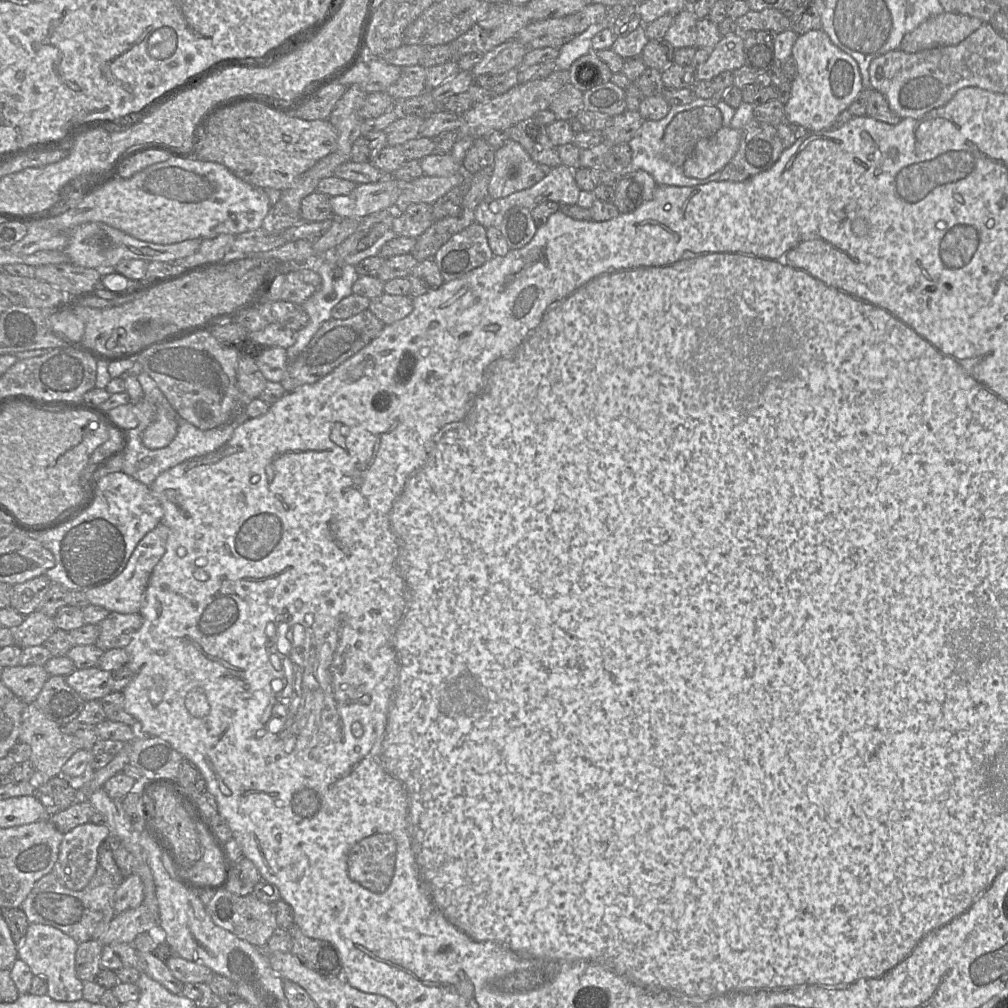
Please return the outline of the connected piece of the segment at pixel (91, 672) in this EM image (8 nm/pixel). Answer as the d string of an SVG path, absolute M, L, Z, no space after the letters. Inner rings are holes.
M98 666L76 669L66 676L67 684L85 701L100 700L112 692L114 673Z

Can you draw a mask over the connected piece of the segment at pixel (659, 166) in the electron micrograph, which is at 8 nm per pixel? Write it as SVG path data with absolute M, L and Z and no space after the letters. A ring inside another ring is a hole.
M714 97L708 99L695 98L693 101L687 104L670 106L668 114L660 120L644 120L639 131L628 143L632 149L632 160L629 166L627 166L627 171L632 172L636 170L644 170L654 178L657 186L690 187L696 185L704 185L708 183L716 183L717 181L719 181L720 171L705 179L690 178L684 174L681 166L674 165L662 157L662 138L666 127L672 121L672 119L679 112L699 106L716 106L718 101L720 100L717 100Z

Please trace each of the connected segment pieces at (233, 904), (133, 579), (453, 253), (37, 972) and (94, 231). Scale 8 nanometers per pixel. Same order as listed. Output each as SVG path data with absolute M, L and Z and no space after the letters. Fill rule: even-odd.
M223 888L215 892L206 908L217 926L235 934L240 939L256 947L265 947L278 927L273 904L262 902L253 894L239 896Z
M163 522L149 531L137 544L124 570L116 578L102 586L84 592L89 604L101 606L109 612L140 613L149 579L167 550L168 536L169 528Z
M477 222L454 234L434 255L445 282L458 279L493 257L486 228Z
M29 923L26 935L21 942L17 944L18 958L23 960L31 969L35 976L41 976L46 979L48 985L47 995L56 1001L78 1001L83 998L84 982L76 974L75 958L78 943L69 935L61 930L39 923Z
M89 222L73 229L69 244L63 252L70 258L70 263L73 265L114 271L115 266L123 259L175 262L194 254L201 242L202 240L199 239L190 239L175 244L155 244L138 240L105 223Z

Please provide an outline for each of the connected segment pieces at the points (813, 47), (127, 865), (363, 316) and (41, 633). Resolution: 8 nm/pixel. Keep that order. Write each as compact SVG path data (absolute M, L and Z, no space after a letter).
M823 30L799 35L792 48L792 57L797 63L797 74L790 99L785 104L785 121L799 124L809 132L830 129L836 118L864 90L858 63L837 47Z
M112 833L98 848L98 864L111 874L117 885L134 873L134 856Z
M368 309L347 319L330 319L325 321L304 350L288 363L284 378L280 382L286 392L319 381L346 360L357 354L376 338L384 324Z
M37 610L24 618L13 630L14 645L20 648L42 645L55 631L54 617Z

